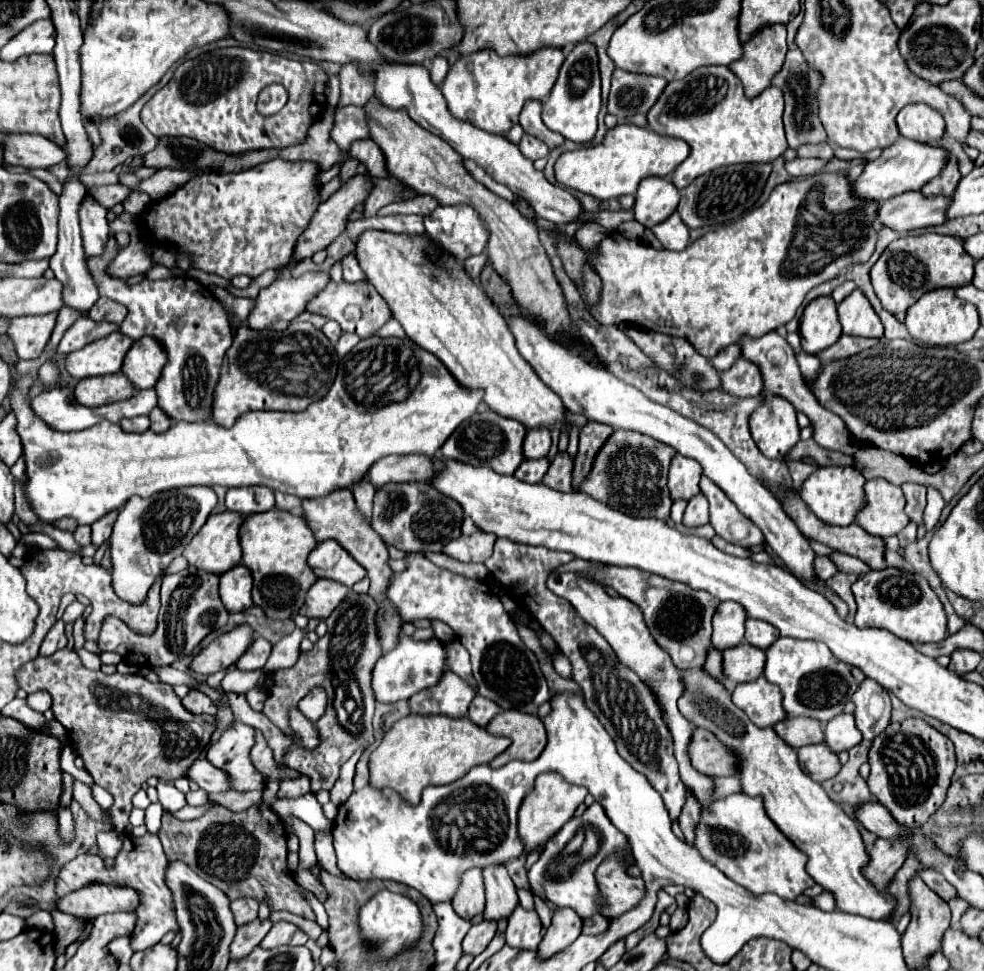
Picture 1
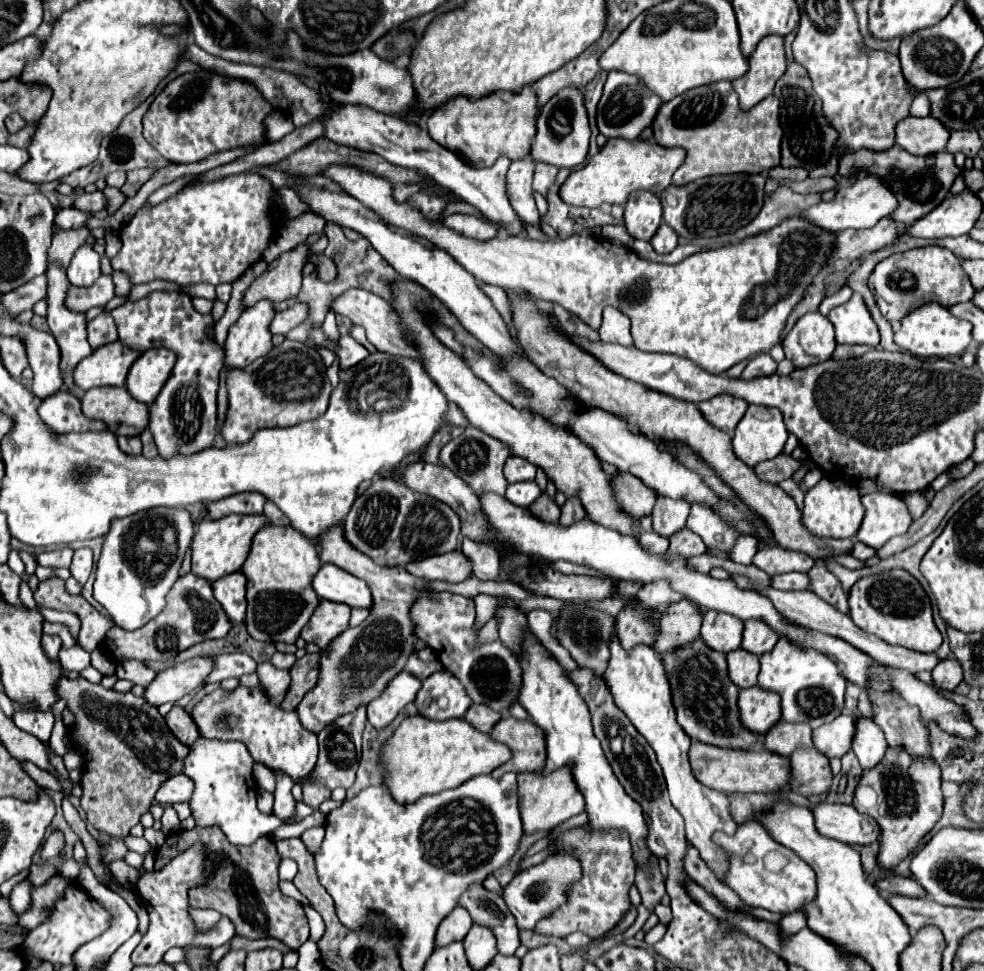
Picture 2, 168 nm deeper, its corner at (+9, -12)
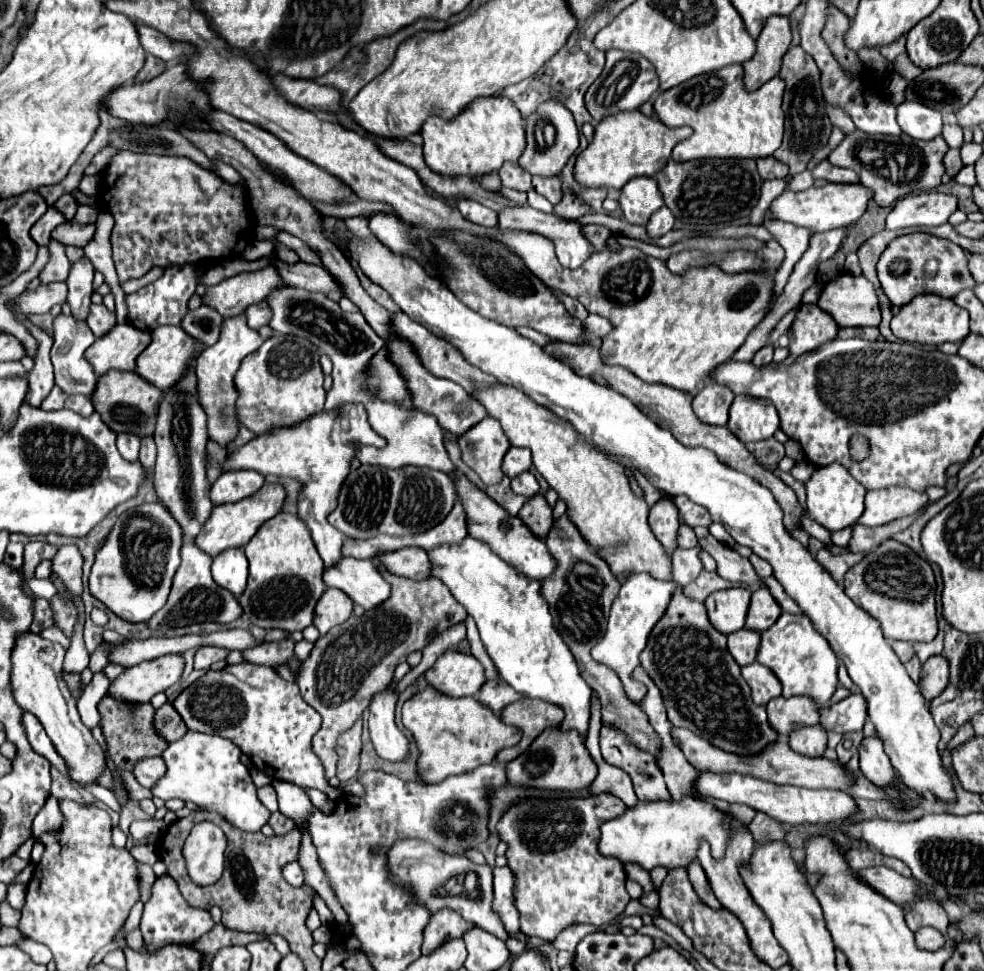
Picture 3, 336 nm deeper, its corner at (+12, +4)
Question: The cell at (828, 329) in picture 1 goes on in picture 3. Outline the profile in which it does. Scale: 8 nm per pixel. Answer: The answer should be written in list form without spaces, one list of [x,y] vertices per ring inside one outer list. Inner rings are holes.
[[[801,304],[787,332],[791,356],[801,356],[837,336],[839,326],[817,304]]]

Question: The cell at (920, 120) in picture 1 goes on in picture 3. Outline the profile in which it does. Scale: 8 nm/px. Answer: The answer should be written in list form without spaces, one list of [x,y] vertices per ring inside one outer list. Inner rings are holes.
[[[903,102],[897,106],[897,122],[905,134],[917,140],[933,140],[941,134],[941,112],[917,102]]]

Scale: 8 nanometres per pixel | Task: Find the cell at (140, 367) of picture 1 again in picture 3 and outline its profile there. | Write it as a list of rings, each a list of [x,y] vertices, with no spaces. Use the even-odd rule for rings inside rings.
[[[161,326],[157,330],[151,332],[153,334],[153,342],[149,344],[149,348],[145,348],[145,352],[141,352],[141,356],[137,358],[137,368],[135,372],[149,380],[153,386],[165,390],[165,388],[171,388],[181,376],[183,372],[187,370],[187,364],[193,356],[199,356],[201,350],[205,348],[201,342],[193,340],[183,328],[179,326]]]

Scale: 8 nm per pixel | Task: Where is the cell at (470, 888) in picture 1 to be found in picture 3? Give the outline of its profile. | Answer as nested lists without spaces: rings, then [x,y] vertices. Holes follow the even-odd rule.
[[[449,908],[435,912],[425,928],[425,934],[423,934],[423,938],[425,938],[423,940],[423,954],[433,952],[437,946],[441,946],[449,938],[461,938],[463,932],[469,928],[471,928],[471,924],[467,920],[463,920],[461,916],[457,916]]]

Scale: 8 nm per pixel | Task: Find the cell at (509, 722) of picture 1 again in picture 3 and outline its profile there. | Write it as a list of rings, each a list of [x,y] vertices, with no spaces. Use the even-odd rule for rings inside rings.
[[[517,700],[501,712],[501,720],[523,732],[523,738],[521,738],[519,744],[515,744],[511,748],[505,748],[497,754],[495,760],[499,764],[507,764],[513,758],[517,758],[519,754],[523,754],[529,748],[529,744],[543,730],[555,728],[557,724],[561,724],[563,710],[557,708],[557,706],[553,708],[549,702],[543,702],[543,700]]]

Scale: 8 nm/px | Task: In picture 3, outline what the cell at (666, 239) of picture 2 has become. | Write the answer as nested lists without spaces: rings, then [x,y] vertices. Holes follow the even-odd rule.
[[[663,206],[661,210],[657,210],[657,212],[651,216],[651,220],[649,220],[649,224],[647,224],[647,234],[649,234],[651,238],[661,238],[663,234],[667,234],[667,232],[673,228],[673,222],[675,222],[675,218],[673,218],[671,210]]]

